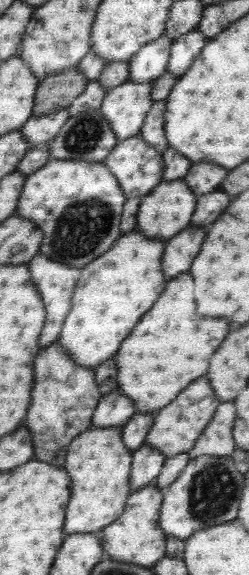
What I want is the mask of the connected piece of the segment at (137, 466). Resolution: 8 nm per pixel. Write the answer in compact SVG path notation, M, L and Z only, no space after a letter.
M144 443L133 453L130 470L130 490L135 490L156 485L155 477L162 471L165 458Z

